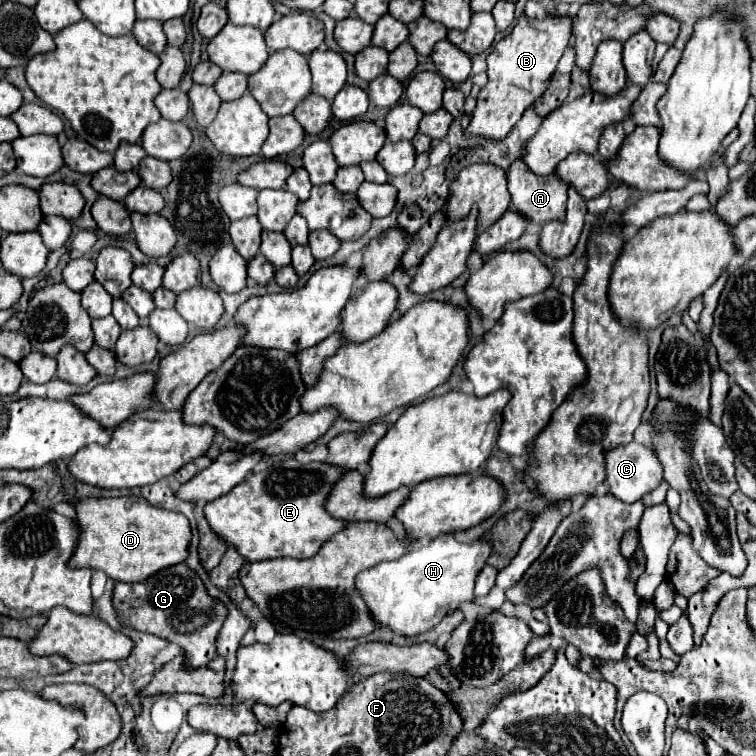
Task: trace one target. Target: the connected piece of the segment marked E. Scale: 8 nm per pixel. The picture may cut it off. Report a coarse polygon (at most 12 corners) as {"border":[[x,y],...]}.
{"border":[[278,461],[206,503],[248,561],[308,559],[344,527],[324,511],[342,473]]}

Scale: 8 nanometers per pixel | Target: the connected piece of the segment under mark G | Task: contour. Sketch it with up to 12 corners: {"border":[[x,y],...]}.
{"border":[[184,563],[116,583],[118,621],[216,657],[226,607]]}

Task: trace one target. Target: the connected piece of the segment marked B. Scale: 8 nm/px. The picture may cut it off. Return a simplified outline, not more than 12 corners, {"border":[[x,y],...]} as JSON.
{"border":[[522,17],[488,55],[468,137],[502,141],[542,97],[572,19]]}

